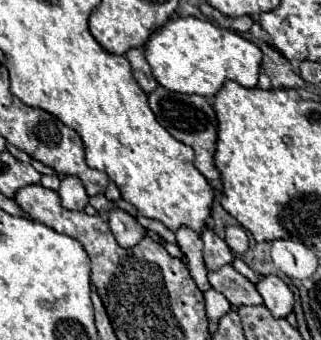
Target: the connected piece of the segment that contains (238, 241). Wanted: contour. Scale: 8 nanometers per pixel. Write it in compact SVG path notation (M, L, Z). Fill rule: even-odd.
M227 226L227 228L225 228L225 242L227 242L227 246L229 246L237 256L241 256L241 254L247 250L247 244L249 244L247 234L245 234L245 230L243 230L241 226Z

